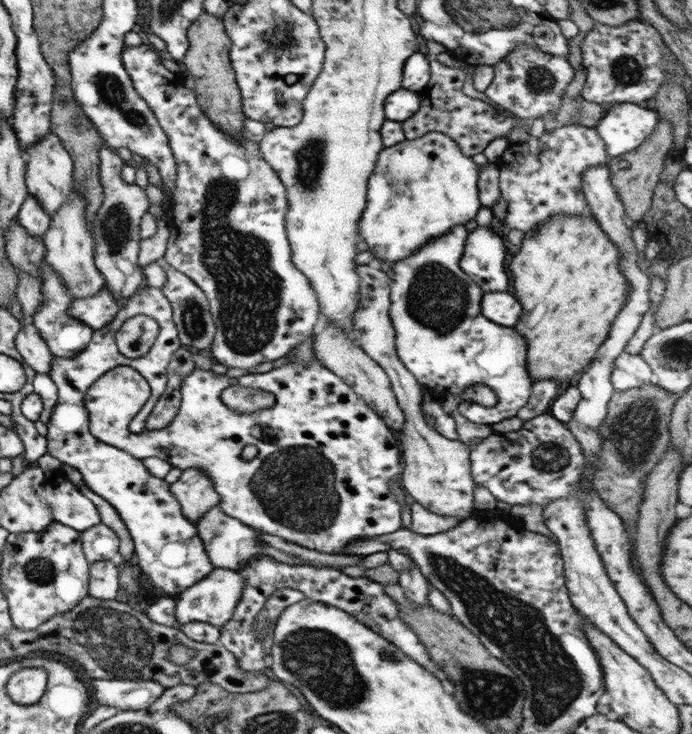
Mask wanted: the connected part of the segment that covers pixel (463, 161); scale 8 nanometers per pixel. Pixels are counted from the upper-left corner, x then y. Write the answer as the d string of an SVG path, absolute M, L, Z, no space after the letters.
M430 132L424 137L385 147L370 174L367 203L359 220L359 239L366 242L368 252L374 253L375 263L389 269L399 260L414 255L433 238L444 236L455 226L474 219L482 207L477 188L480 170L471 157L462 154L452 138L442 133Z

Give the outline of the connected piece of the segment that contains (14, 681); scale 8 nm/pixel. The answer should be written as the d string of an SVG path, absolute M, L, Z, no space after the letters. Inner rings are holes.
M22 668L7 682L7 693L22 706L36 704L47 687L47 674L42 668Z

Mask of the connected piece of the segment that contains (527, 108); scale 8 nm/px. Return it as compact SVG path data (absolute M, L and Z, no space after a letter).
M528 45L516 47L492 67L495 73L484 94L505 111L527 121L543 118L546 114L560 110L565 86L571 81L575 71L567 59L554 58L552 54Z

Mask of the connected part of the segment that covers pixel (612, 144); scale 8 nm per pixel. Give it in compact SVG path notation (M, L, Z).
M614 103L610 110L606 111L604 118L598 122L596 130L598 137L604 141L608 156L616 157L636 150L652 136L658 126L659 116L656 111L649 108L642 108L638 103Z

